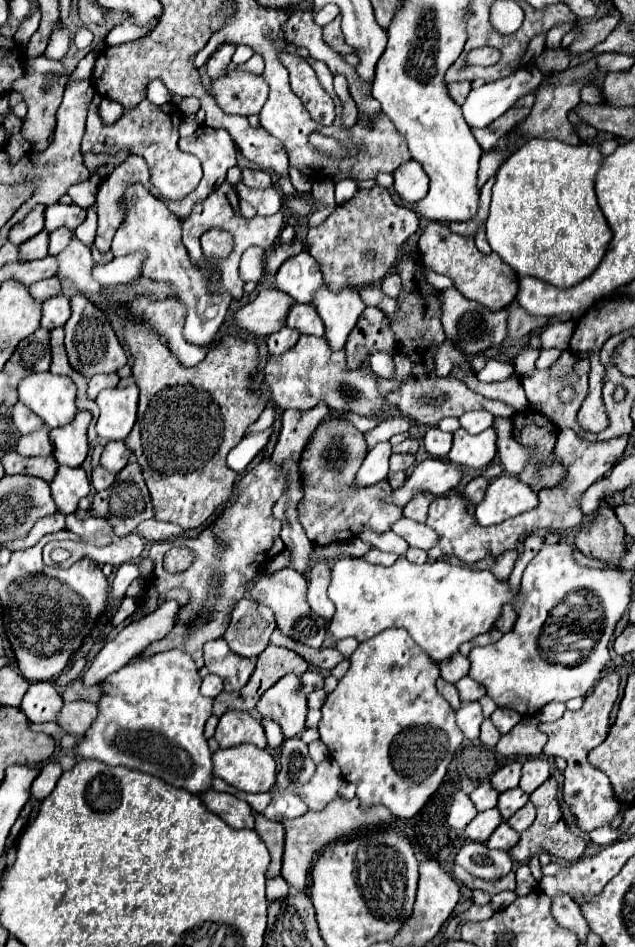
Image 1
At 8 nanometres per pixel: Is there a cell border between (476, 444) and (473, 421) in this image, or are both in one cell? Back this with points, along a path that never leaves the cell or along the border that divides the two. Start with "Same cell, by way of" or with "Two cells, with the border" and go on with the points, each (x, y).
Two cells, with the border (461, 428), (464, 429), (464, 431), (467, 431), (470, 435), (477, 435), (482, 433), (482, 431), (491, 428)

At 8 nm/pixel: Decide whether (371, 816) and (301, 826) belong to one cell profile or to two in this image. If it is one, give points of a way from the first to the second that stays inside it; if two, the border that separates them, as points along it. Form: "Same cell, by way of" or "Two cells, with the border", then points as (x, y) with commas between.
Same cell, by way of (336, 820)

